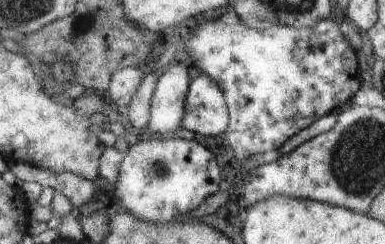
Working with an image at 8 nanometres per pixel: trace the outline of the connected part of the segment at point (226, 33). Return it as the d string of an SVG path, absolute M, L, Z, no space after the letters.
M331 17L320 19L313 28L275 24L259 30L247 27L241 21L227 24L219 19L203 21L194 30L179 32L178 44L187 51L190 64L202 69L223 92L229 117L224 131L225 144L233 148L237 159L243 161L263 152L278 150L298 131L352 102L363 84L362 73L357 53L339 27L340 21Z

